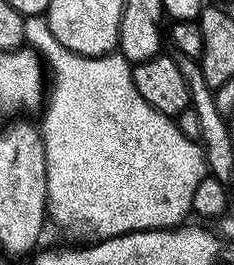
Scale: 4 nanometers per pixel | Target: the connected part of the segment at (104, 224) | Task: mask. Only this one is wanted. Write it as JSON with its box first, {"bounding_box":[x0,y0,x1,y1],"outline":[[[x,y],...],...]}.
{"bounding_box":[24,16,208,241],"outline":[[[27,16],[24,34],[26,44],[41,53],[49,75],[50,72],[54,75],[40,123],[46,155],[49,219],[62,228],[74,227],[99,241],[129,232],[179,227],[185,221],[182,219],[191,215],[197,187],[208,175],[203,145],[197,139],[189,140],[171,117],[144,102],[140,90],[136,90],[132,65],[122,55],[77,56],[57,40],[42,16]]]}

